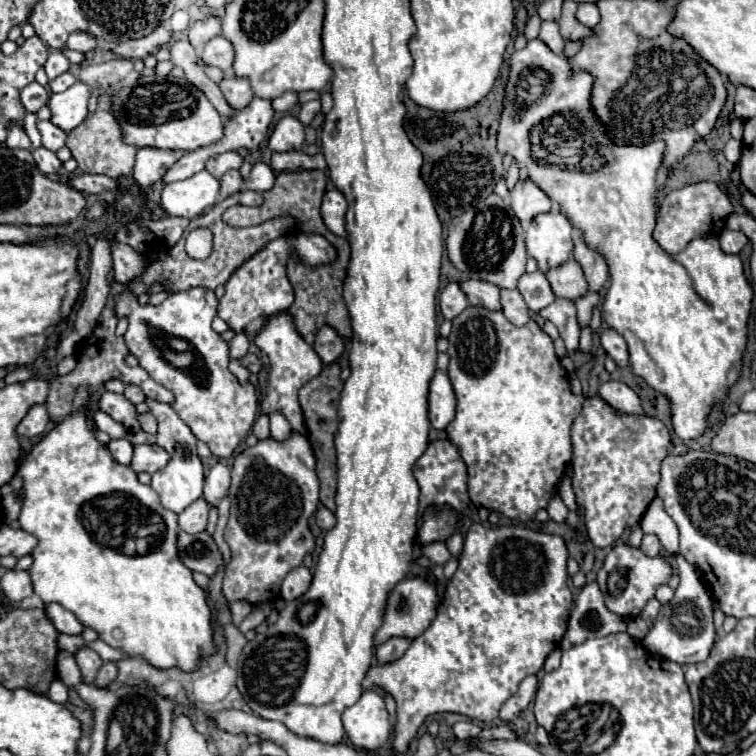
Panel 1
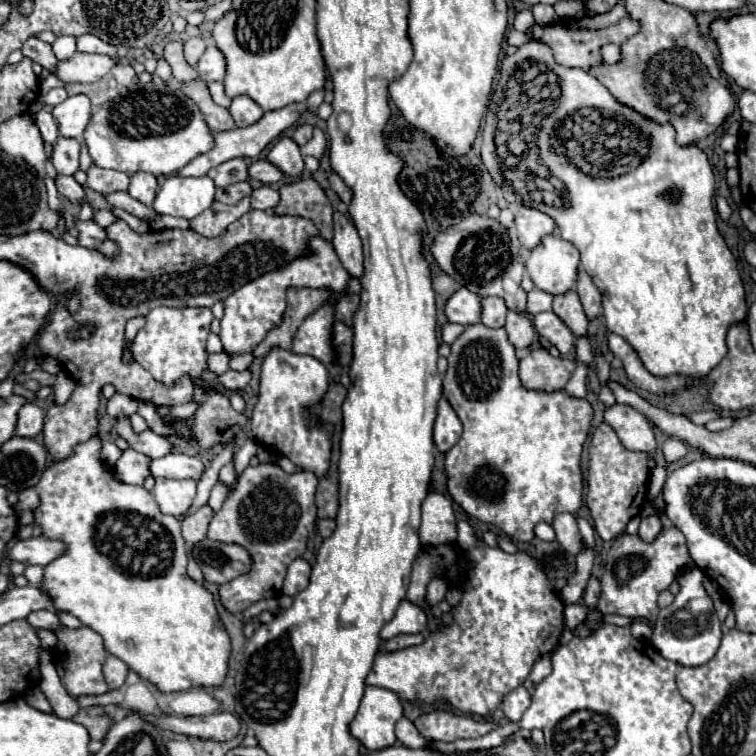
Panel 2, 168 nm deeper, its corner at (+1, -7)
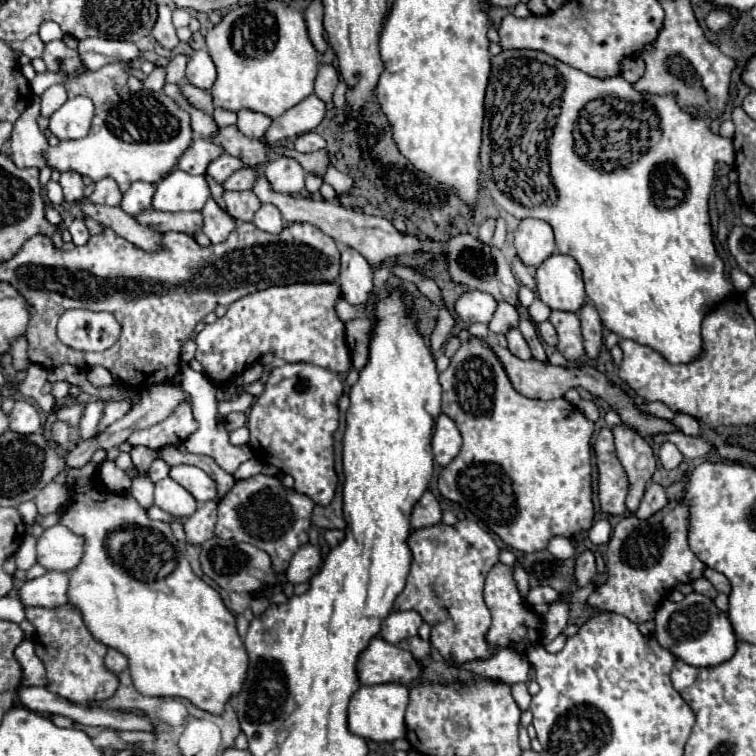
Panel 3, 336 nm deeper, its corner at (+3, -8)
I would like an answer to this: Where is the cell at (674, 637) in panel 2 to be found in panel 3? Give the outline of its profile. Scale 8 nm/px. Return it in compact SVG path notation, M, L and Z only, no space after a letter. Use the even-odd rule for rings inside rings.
M688 594L682 602L666 600L656 612L656 640L660 646L668 648L674 656L690 666L716 666L728 660L736 650L736 636L728 622L728 616L716 608L716 604L702 594ZM696 606L706 606L696 612Z

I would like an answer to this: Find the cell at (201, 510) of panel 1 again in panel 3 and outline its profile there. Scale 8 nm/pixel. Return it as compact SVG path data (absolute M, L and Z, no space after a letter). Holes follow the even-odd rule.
M216 502L200 504L198 510L184 522L186 540L194 546L204 544L214 536L214 524L216 524Z

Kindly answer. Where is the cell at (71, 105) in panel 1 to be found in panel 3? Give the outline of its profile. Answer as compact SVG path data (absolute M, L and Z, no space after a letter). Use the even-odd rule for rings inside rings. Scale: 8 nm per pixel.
M76 96L60 106L50 116L50 132L60 140L84 138L90 130L90 120L94 116L94 104L90 98Z

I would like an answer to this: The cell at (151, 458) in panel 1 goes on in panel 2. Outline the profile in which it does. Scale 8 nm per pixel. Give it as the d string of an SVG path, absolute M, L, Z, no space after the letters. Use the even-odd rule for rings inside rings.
M170 453L162 459L152 461L152 475L166 479L194 479L200 481L204 473L204 463L198 457Z

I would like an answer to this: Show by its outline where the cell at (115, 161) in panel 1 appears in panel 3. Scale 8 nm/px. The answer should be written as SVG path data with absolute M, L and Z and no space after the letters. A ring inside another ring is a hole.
M110 178L106 180L98 180L94 184L94 192L90 194L90 202L94 204L108 204L108 206L120 206L122 200L122 192L118 188L118 184Z

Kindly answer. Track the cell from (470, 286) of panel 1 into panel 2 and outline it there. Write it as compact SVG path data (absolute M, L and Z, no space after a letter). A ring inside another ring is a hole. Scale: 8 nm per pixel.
M484 297L482 299L482 323L486 327L504 327L506 321L506 303L500 297Z

